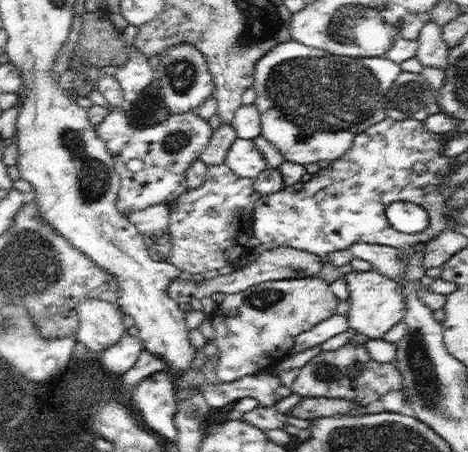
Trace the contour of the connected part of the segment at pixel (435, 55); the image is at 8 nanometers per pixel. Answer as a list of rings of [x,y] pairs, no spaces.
[[[426,18],[424,26],[420,28],[420,34],[416,40],[416,52],[414,52],[414,58],[420,64],[432,66],[432,68],[444,68],[446,66],[448,46],[440,40],[440,36],[442,36],[442,28]]]

